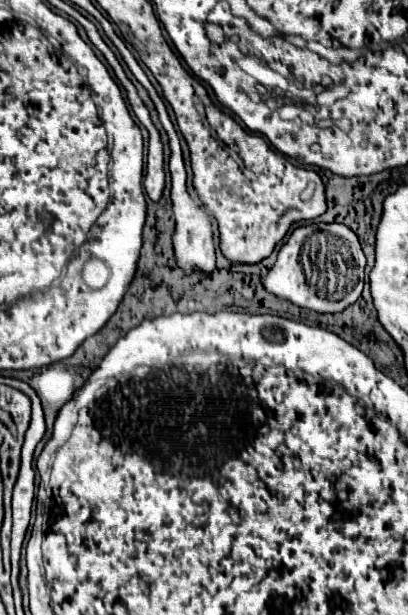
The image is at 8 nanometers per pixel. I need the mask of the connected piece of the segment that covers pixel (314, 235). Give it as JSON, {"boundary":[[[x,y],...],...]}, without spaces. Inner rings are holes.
{"boundary":[[[310,223],[292,231],[290,239],[278,253],[274,267],[262,279],[262,287],[298,307],[316,313],[340,313],[356,303],[362,293],[364,265],[366,257],[352,229],[340,223]],[[300,261],[316,261],[316,267],[312,267],[312,279],[308,279]]]}

